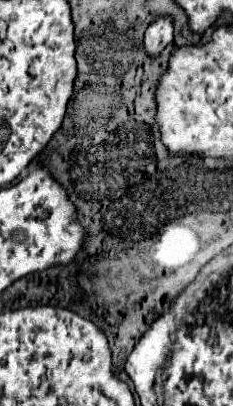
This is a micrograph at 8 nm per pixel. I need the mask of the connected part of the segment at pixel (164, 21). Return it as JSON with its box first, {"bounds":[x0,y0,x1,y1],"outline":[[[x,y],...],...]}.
{"bounds":[145,16,173,56],"outline":[[[157,16],[145,32],[145,50],[151,56],[157,56],[171,42],[173,42],[173,18]]]}

